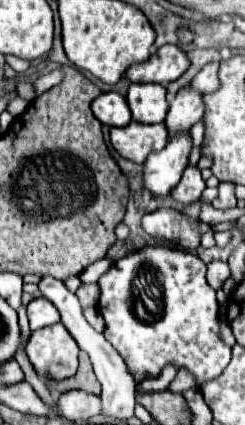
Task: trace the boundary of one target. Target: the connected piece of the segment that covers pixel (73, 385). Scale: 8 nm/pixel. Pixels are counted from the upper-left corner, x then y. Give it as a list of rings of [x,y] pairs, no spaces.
[[[82,352],[80,354],[80,368],[78,368],[76,376],[72,376],[68,380],[60,380],[60,384],[52,384],[52,380],[50,380],[48,390],[58,392],[58,394],[62,394],[66,390],[86,390],[86,392],[98,396],[100,394],[100,382],[94,376],[94,370],[92,370],[88,356]]]

